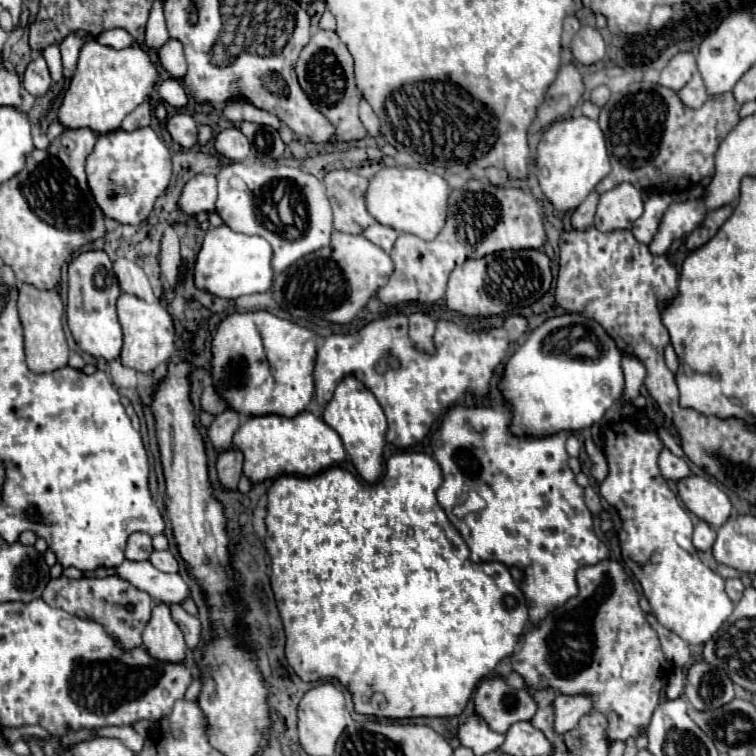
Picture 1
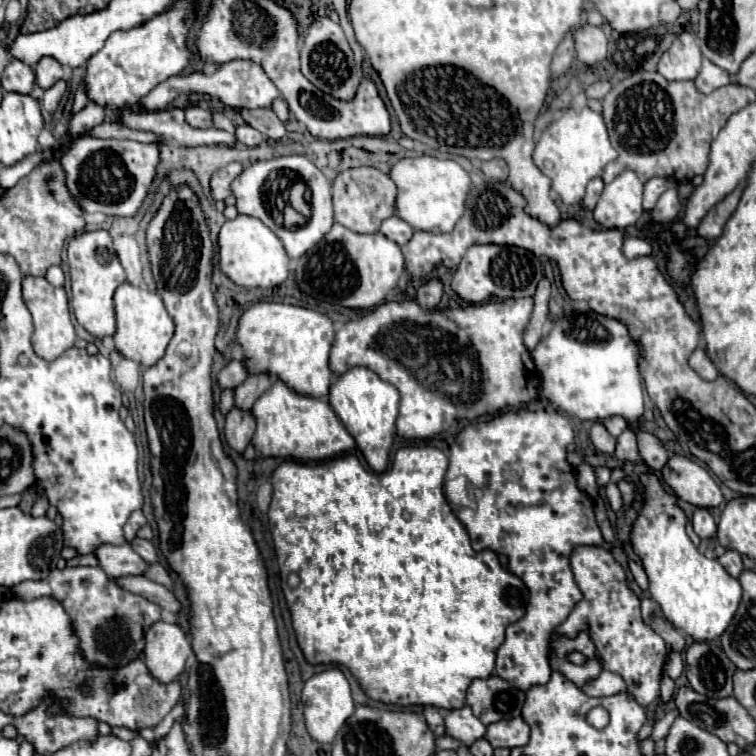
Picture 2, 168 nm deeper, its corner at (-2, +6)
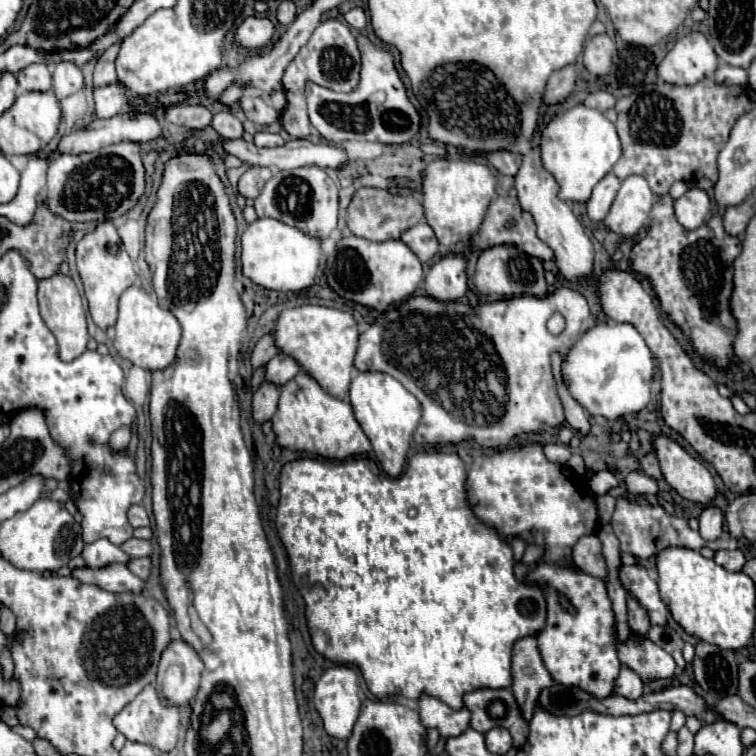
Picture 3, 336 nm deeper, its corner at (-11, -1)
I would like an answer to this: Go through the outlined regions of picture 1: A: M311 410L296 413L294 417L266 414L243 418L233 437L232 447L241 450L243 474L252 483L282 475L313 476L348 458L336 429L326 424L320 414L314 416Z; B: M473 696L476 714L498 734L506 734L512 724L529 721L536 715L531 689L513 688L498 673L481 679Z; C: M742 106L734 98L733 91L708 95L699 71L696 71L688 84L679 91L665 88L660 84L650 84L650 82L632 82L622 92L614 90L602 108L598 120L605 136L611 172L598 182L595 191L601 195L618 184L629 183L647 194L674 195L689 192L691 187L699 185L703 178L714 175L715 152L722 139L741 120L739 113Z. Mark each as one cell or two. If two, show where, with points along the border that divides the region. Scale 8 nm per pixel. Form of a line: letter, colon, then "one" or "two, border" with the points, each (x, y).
A: one
B: one
C: two, border (677, 91), (678, 97), (686, 105), (695, 108), (700, 107), (709, 95)

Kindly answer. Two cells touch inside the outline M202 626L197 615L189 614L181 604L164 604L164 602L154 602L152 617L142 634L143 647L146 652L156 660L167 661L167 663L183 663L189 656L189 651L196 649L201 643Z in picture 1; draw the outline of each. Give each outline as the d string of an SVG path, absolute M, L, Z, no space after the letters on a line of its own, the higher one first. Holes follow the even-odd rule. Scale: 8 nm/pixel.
M154 602L152 617L142 634L143 647L156 660L167 663L183 663L189 656L182 630L171 616L170 608L164 602Z
M167 604L170 608L171 616L178 624L180 630L182 630L182 635L185 638L188 651L196 649L196 647L201 643L201 631L202 626L197 615L189 614L181 604Z

